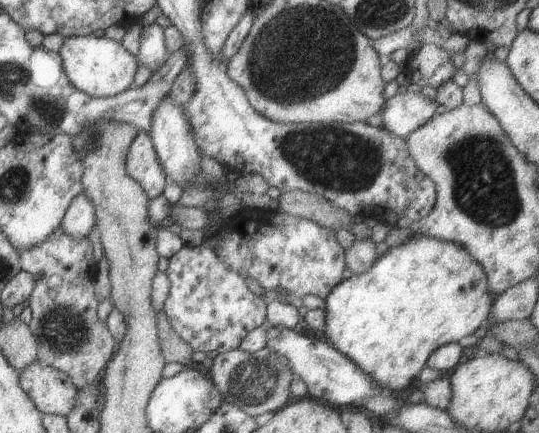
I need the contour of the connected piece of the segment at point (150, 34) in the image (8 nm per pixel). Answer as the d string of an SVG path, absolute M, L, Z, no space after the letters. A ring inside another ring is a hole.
M156 21L148 26L143 26L140 38L140 50L137 55L138 62L148 67L152 74L156 73L169 55L165 44L165 29Z

